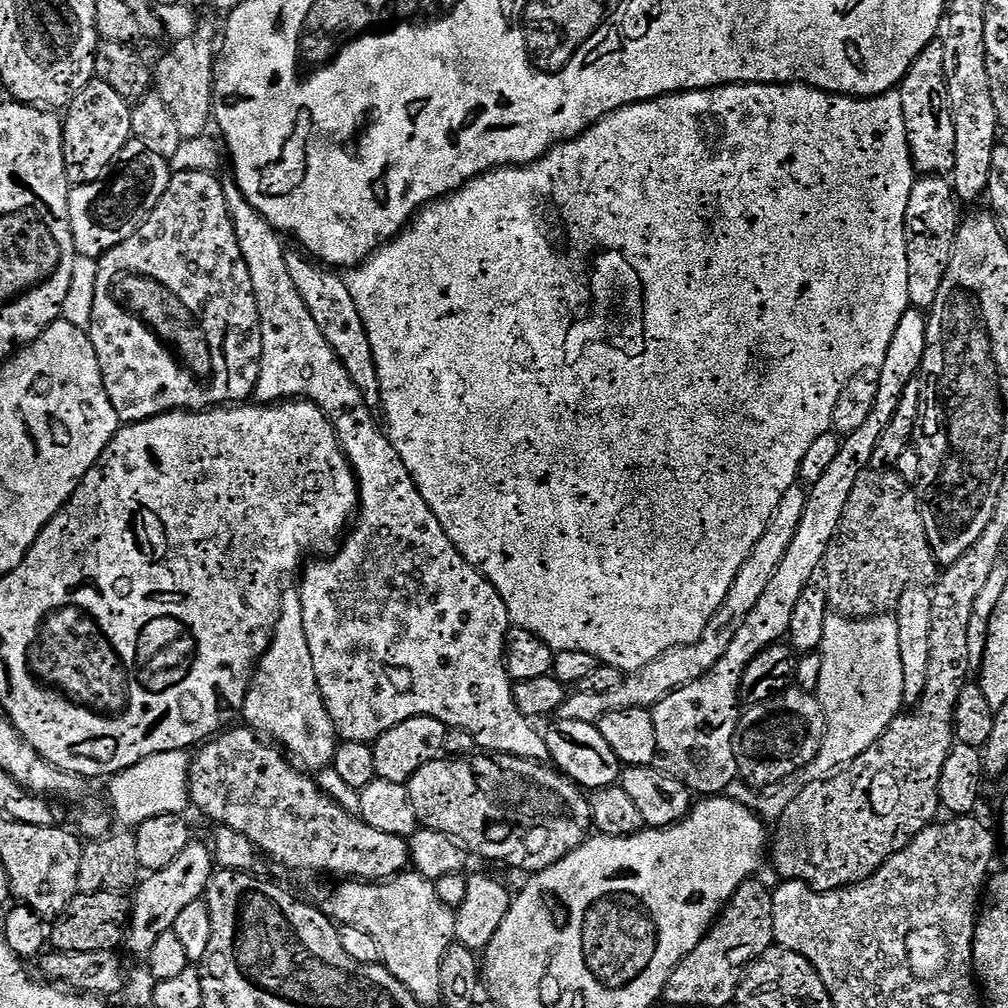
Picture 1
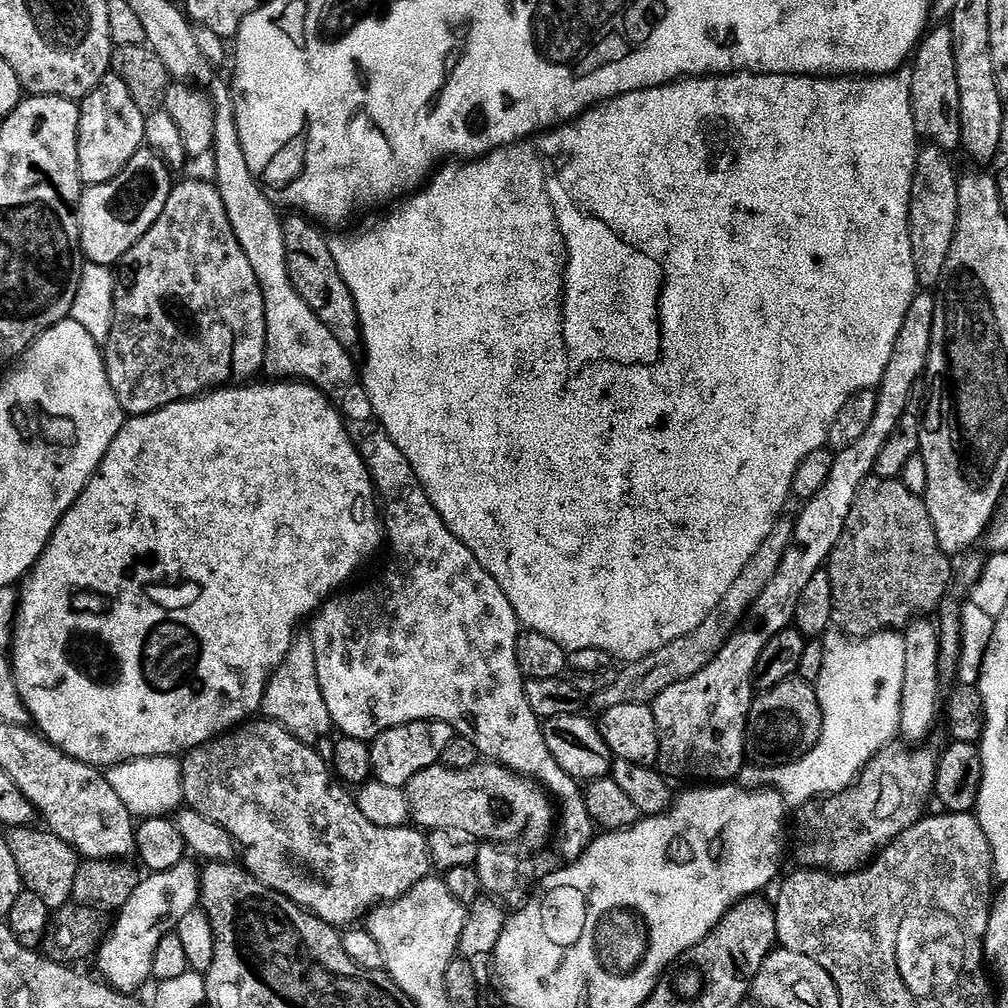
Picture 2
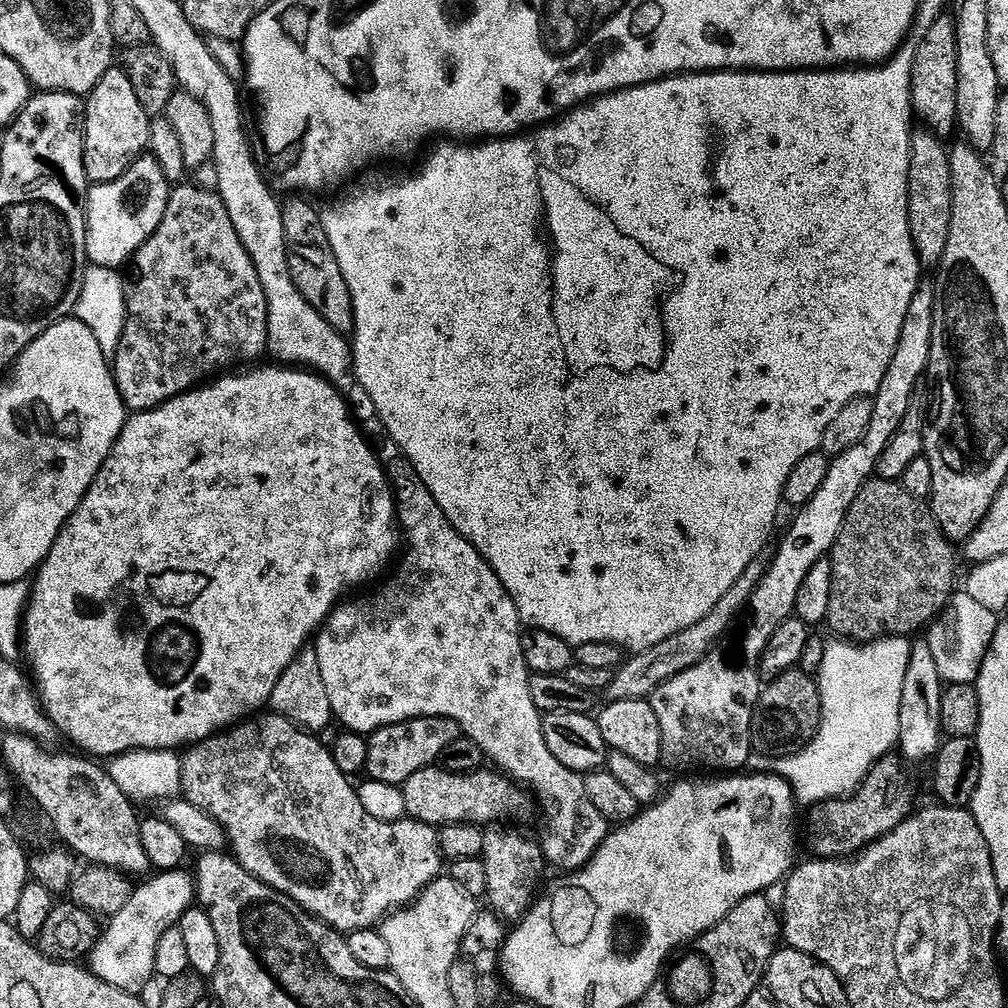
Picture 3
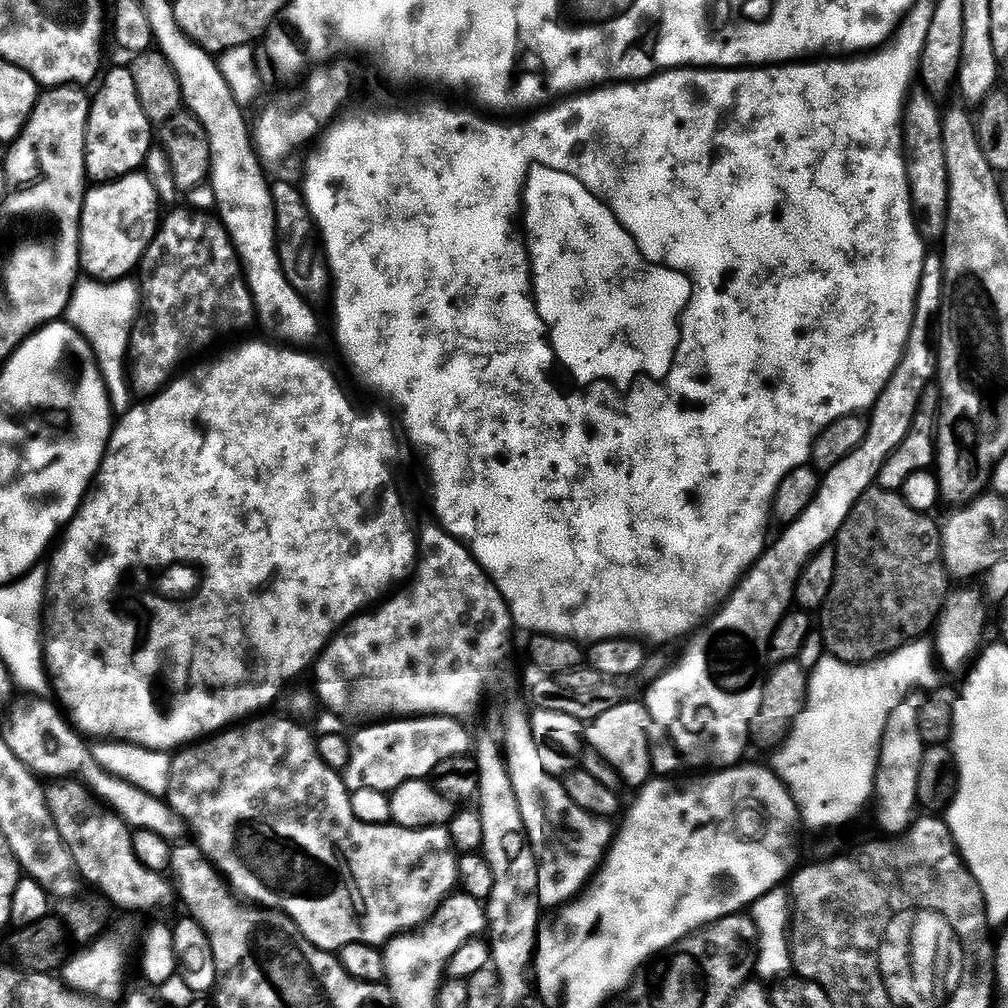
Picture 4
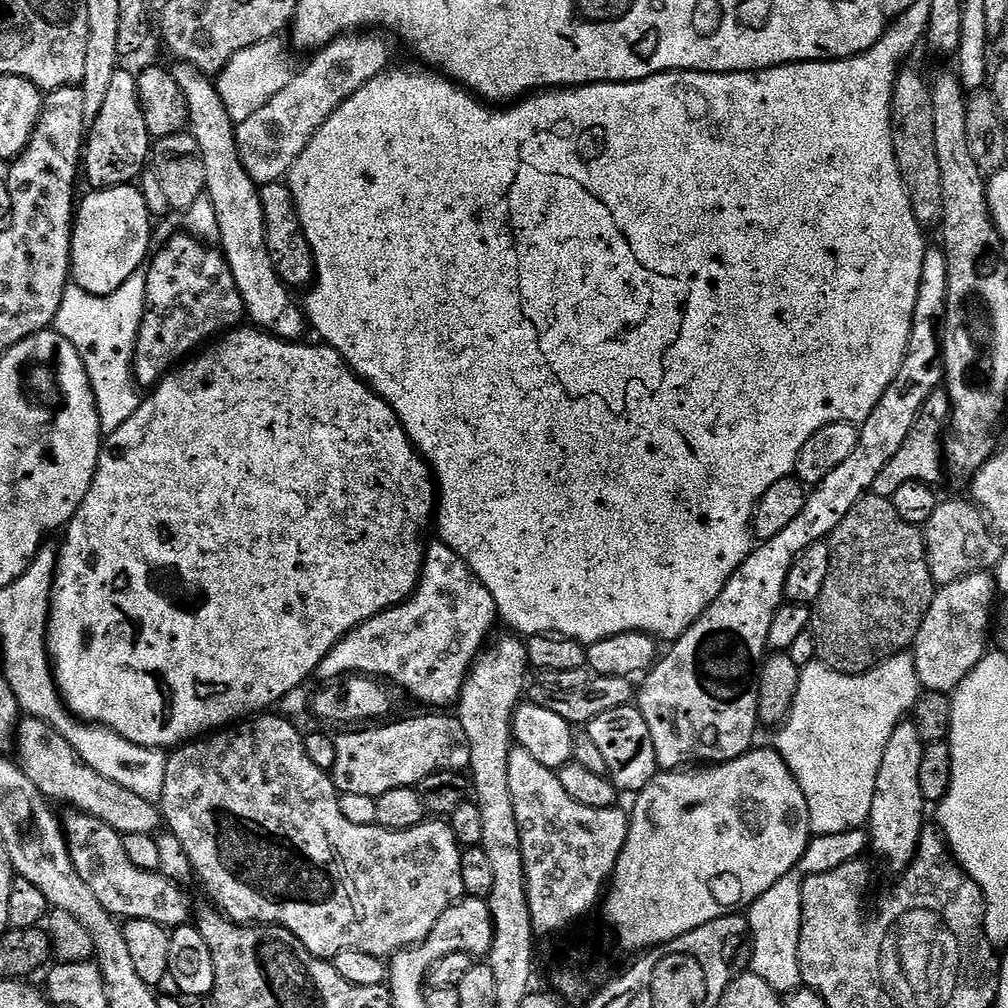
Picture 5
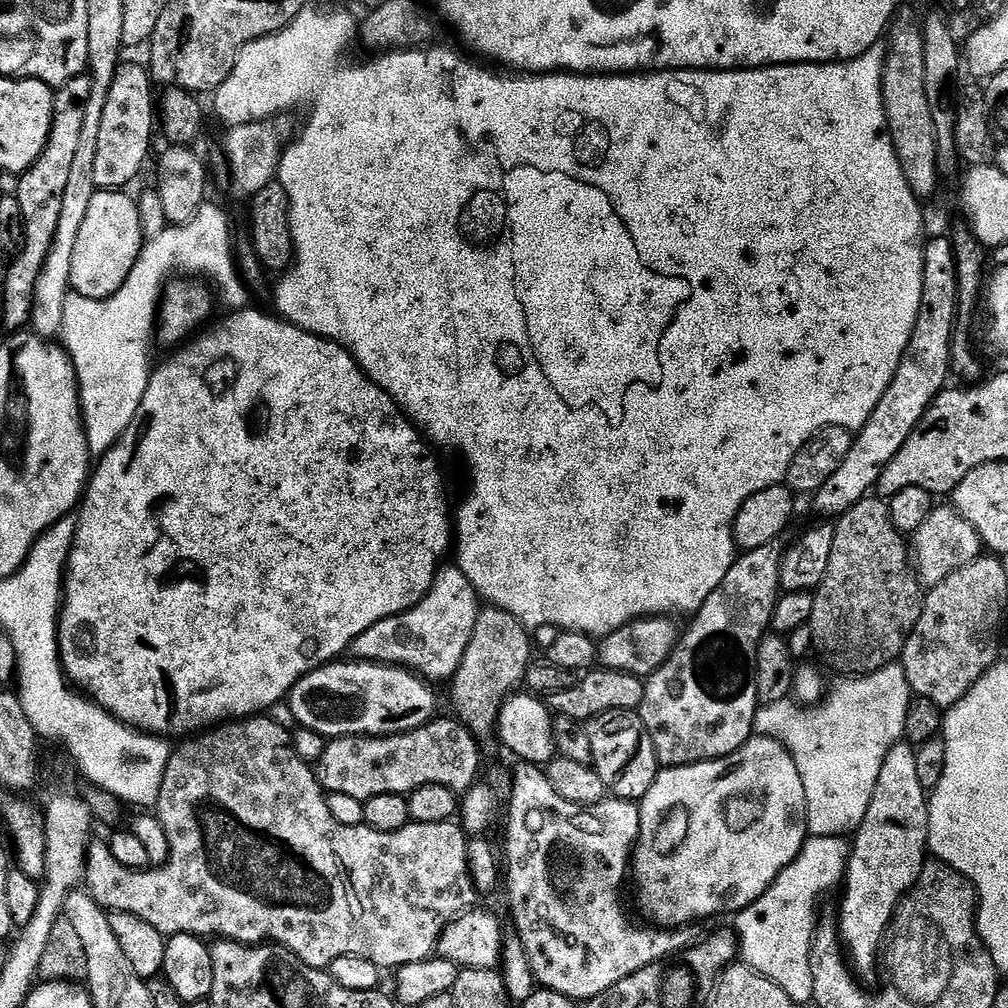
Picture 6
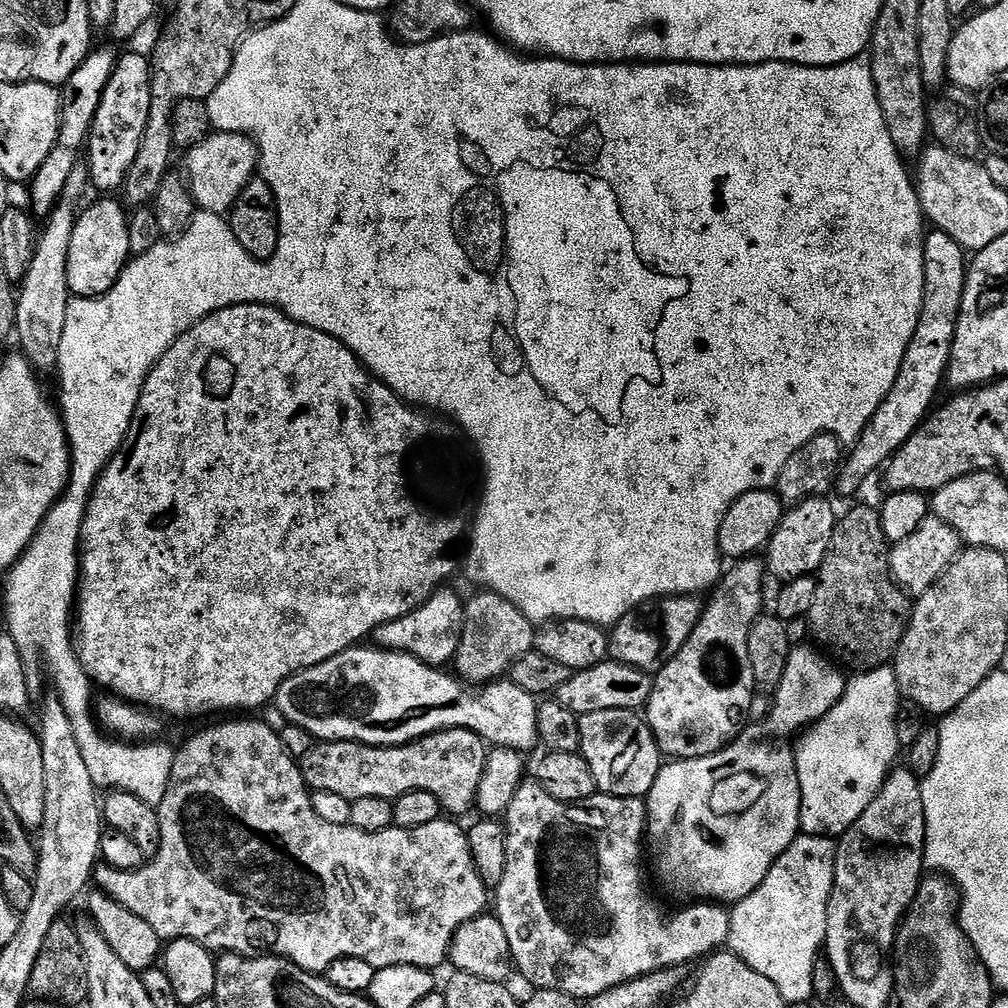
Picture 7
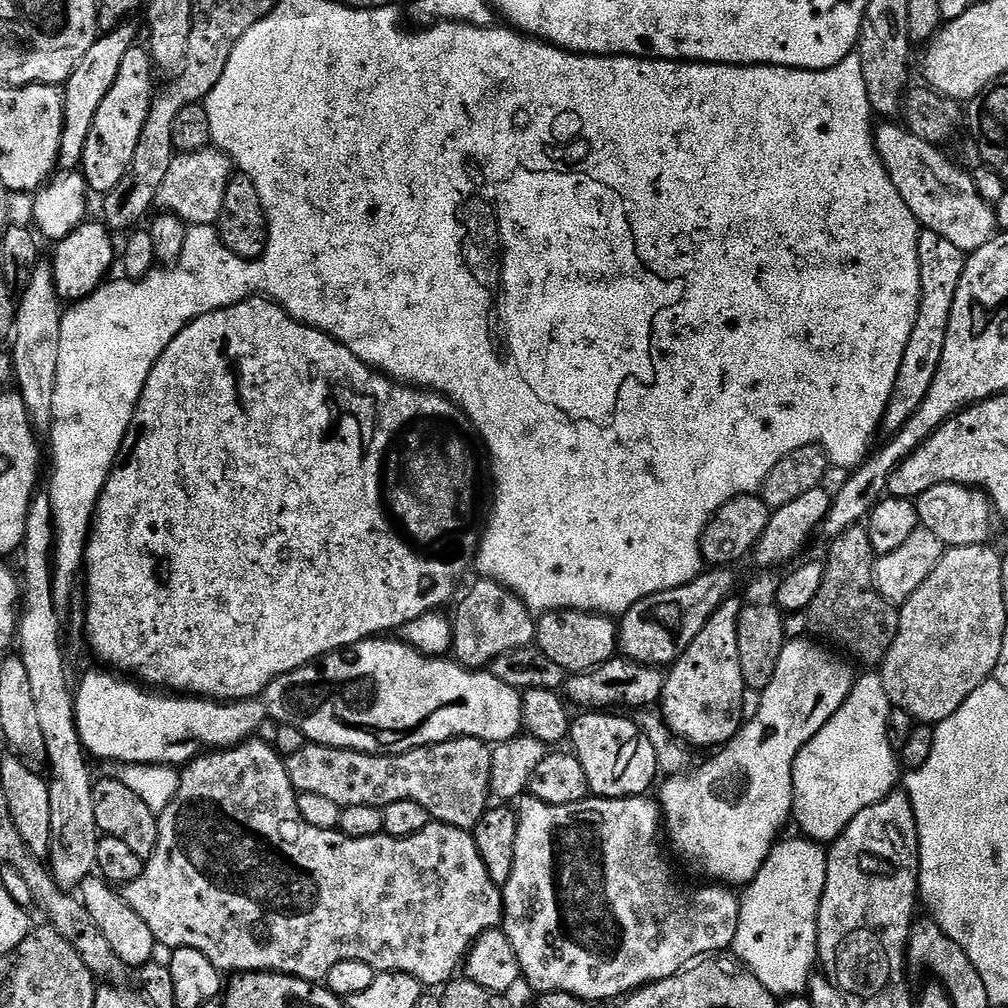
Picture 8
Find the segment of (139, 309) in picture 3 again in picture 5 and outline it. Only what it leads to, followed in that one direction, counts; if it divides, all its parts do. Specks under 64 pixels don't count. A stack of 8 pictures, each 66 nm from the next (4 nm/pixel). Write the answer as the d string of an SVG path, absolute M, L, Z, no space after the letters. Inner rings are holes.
M189 235L170 237L160 249L155 249L146 264L146 314L136 335L136 352L132 355L132 375L144 390L159 384L174 366L195 353L203 340L211 341L235 329L246 316L244 298L223 251Z

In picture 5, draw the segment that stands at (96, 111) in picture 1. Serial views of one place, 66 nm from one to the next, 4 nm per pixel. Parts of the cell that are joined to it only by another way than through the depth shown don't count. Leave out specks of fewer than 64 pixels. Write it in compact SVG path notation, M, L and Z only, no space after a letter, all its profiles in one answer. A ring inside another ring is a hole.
M118 70L110 81L106 99L102 102L102 110L98 110L94 126L87 129L82 153L82 172L85 177L88 175L93 189L116 188L131 181L131 176L138 175L147 160L150 160L150 137L138 98L136 76Z

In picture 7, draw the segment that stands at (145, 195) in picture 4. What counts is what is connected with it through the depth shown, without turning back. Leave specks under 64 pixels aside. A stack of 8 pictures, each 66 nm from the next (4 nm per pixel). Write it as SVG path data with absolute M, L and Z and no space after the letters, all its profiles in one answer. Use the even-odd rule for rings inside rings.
M100 198L97 204L90 205L76 217L68 255L68 290L73 297L105 296L116 285L133 255L132 232L128 229L129 213L119 199L112 199L116 198Z

